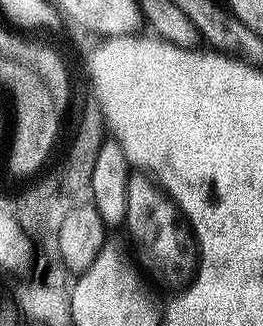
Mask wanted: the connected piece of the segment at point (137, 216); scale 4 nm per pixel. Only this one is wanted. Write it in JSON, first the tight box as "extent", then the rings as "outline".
{"extent":[124,176,199,292],"outline":[[[137,176],[130,177],[124,229],[129,230],[129,238],[133,241],[132,253],[140,269],[150,279],[153,277],[159,285],[173,290],[169,292],[180,292],[192,282],[193,275],[197,272],[199,255],[195,239],[183,221],[177,203],[156,185],[149,186],[148,181],[150,179],[145,176],[141,176],[141,179],[137,179]]]}

